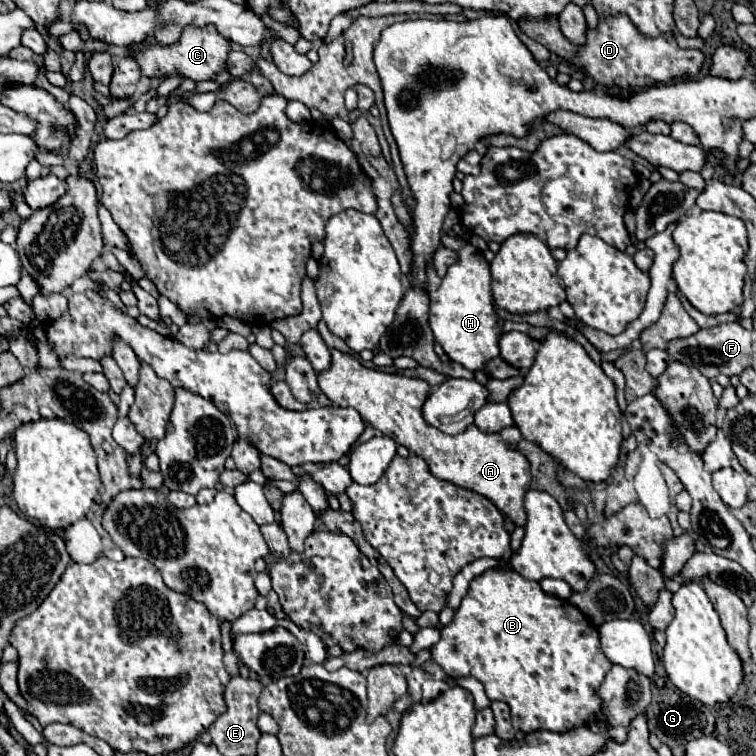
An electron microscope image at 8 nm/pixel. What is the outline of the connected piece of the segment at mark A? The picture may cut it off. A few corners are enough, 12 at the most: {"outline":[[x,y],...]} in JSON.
{"outline":[[330,352],[334,406],[424,458],[436,478],[486,496],[514,524],[526,456],[474,424],[428,426],[424,380]]}

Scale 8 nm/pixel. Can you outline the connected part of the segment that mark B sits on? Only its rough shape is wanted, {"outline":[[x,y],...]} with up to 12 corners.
{"outline":[[470,582],[432,660],[522,732],[606,728],[612,662],[572,602]]}

